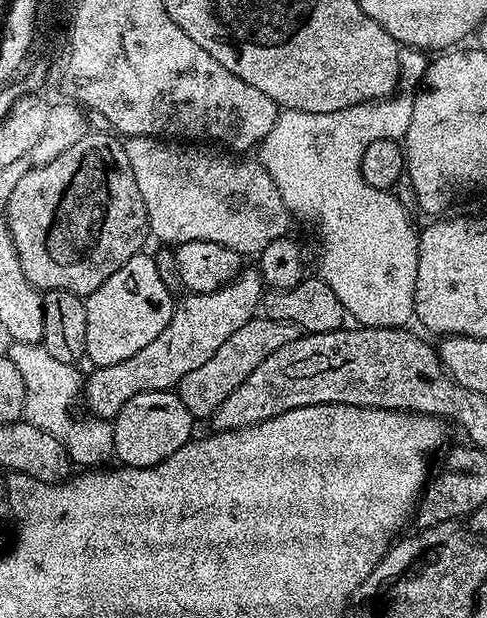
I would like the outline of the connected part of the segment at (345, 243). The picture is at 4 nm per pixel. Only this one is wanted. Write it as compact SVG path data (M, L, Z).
M401 91L392 97L364 101L362 105L343 111L304 113L286 109L278 112L275 127L271 127L259 146L259 162L275 181L292 216L310 221L321 232L321 280L335 291L335 299L339 299L346 314L366 329L399 329L414 320L418 230L413 230L409 222L410 210L399 203L396 192L371 187L361 174L363 151L367 151L375 139L404 138L407 127L411 127L412 106L412 96Z

